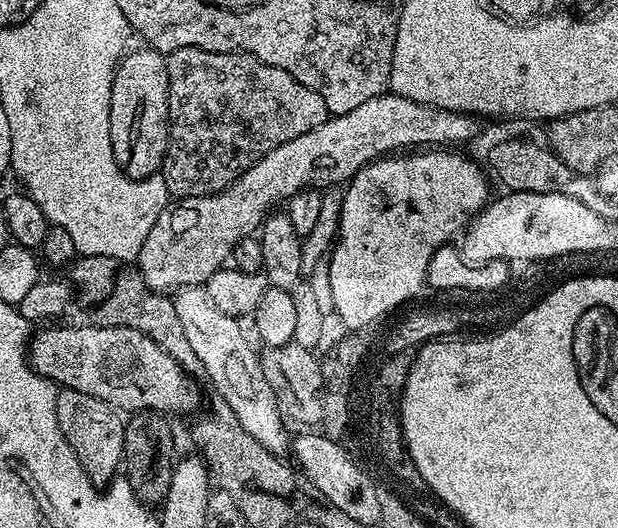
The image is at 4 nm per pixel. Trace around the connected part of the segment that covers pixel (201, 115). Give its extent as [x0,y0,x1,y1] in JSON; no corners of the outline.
[161,46,329,199]

